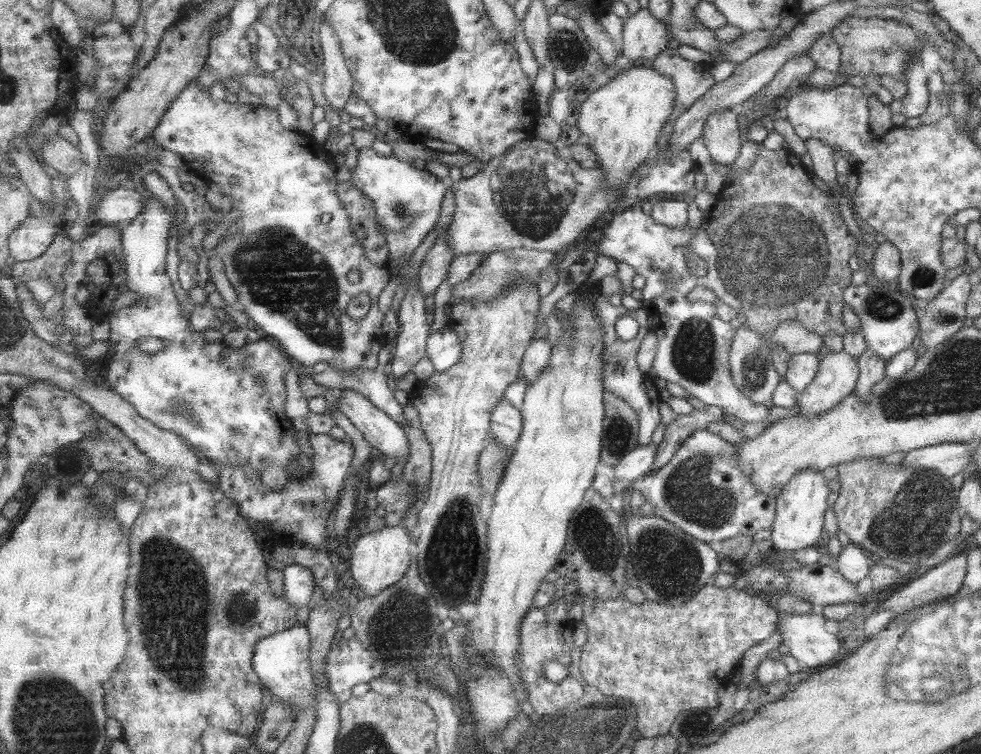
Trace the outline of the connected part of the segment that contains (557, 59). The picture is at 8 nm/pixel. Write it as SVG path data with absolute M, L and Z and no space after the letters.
M556 11L550 16L548 41L551 60L571 72L587 62L592 47L580 22Z

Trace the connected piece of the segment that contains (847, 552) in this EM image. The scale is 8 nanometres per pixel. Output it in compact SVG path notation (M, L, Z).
M850 543L841 547L833 567L847 582L856 585L859 580L866 577L869 567L874 563L875 558Z

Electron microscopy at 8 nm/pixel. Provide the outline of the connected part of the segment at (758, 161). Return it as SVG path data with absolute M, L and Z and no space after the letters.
M759 143L757 144L757 153L755 158L747 165L747 169L743 169L743 172L730 172L730 180L727 182L726 187L715 196L715 203L713 208L709 211L708 228L707 233L710 239L718 246L720 252L719 258L719 272L727 285L727 290L732 295L736 295L742 301L741 314L746 318L745 327L757 334L757 337L764 342L764 346L769 349L771 353L771 365L778 372L779 377L784 377L785 368L787 368L787 360L790 355L781 346L777 346L770 342L770 335L775 331L775 328L779 326L779 323L783 321L794 321L799 323L801 327L805 328L808 332L817 334L819 337L825 336L829 330L835 332L837 336L843 338L846 329L842 324L842 309L844 302L842 301L842 290L849 286L850 277L853 275L853 271L847 266L847 259L854 254L856 242L855 239L849 234L849 231L843 224L841 215L837 207L837 203L833 202L825 193L825 190L820 186L816 180L811 180L809 171L801 164L798 156L792 152L792 150L767 150L763 148Z

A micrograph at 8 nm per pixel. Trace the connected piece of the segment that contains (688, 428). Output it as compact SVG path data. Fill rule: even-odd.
M705 406L703 410L693 409L691 414L678 415L666 427L663 440L658 444L657 459L651 472L665 468L696 430L705 430L712 422L725 418L725 411L717 406Z

